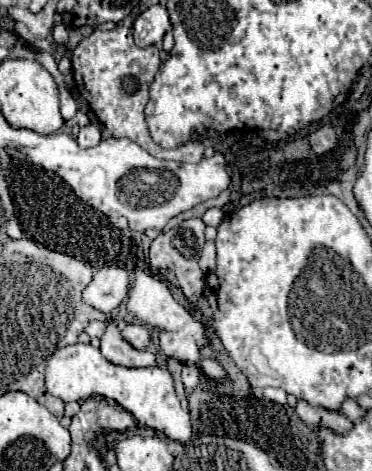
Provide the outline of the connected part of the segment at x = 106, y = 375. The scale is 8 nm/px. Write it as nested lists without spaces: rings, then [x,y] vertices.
[[[74,343],[58,349],[46,367],[46,389],[62,401],[86,401],[94,395],[114,399],[126,411],[130,411],[140,425],[164,433],[168,439],[186,443],[192,435],[190,415],[182,411],[180,401],[174,393],[172,375],[162,367],[128,369],[106,361],[100,349],[84,343]]]

